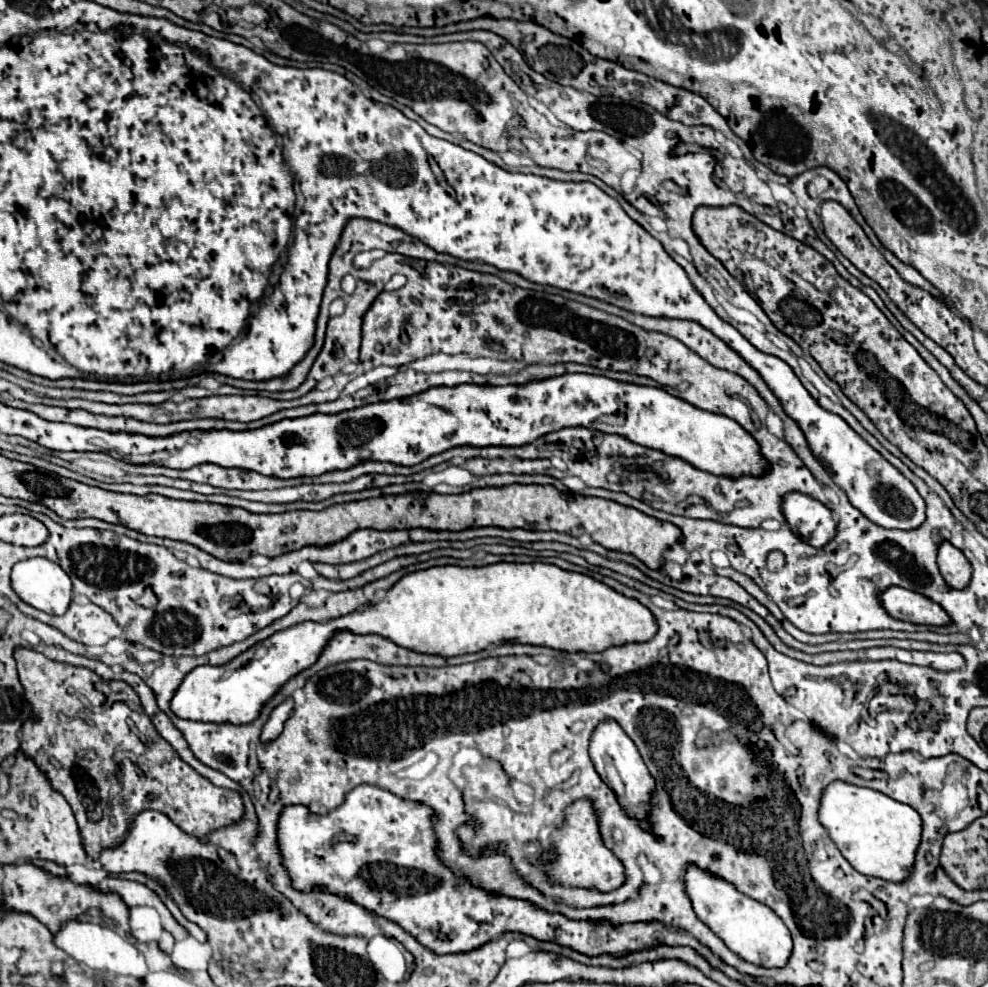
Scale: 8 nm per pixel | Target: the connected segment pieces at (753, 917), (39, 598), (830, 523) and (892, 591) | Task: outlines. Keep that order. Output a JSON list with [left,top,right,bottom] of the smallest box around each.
[[683,864,793,968],[11,558,71,616],[783,492,837,548],[881,586,949,626]]

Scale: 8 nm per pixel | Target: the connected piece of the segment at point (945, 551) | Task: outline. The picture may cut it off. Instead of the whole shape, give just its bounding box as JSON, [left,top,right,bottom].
[937,542,971,588]

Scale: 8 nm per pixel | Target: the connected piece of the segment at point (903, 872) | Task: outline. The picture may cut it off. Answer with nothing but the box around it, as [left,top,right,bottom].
[819,780,923,882]

